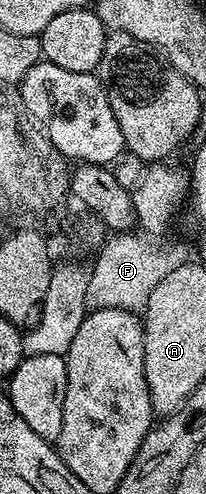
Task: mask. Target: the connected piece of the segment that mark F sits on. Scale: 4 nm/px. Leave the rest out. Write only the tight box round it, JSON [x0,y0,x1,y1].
[87,231,172,310]

